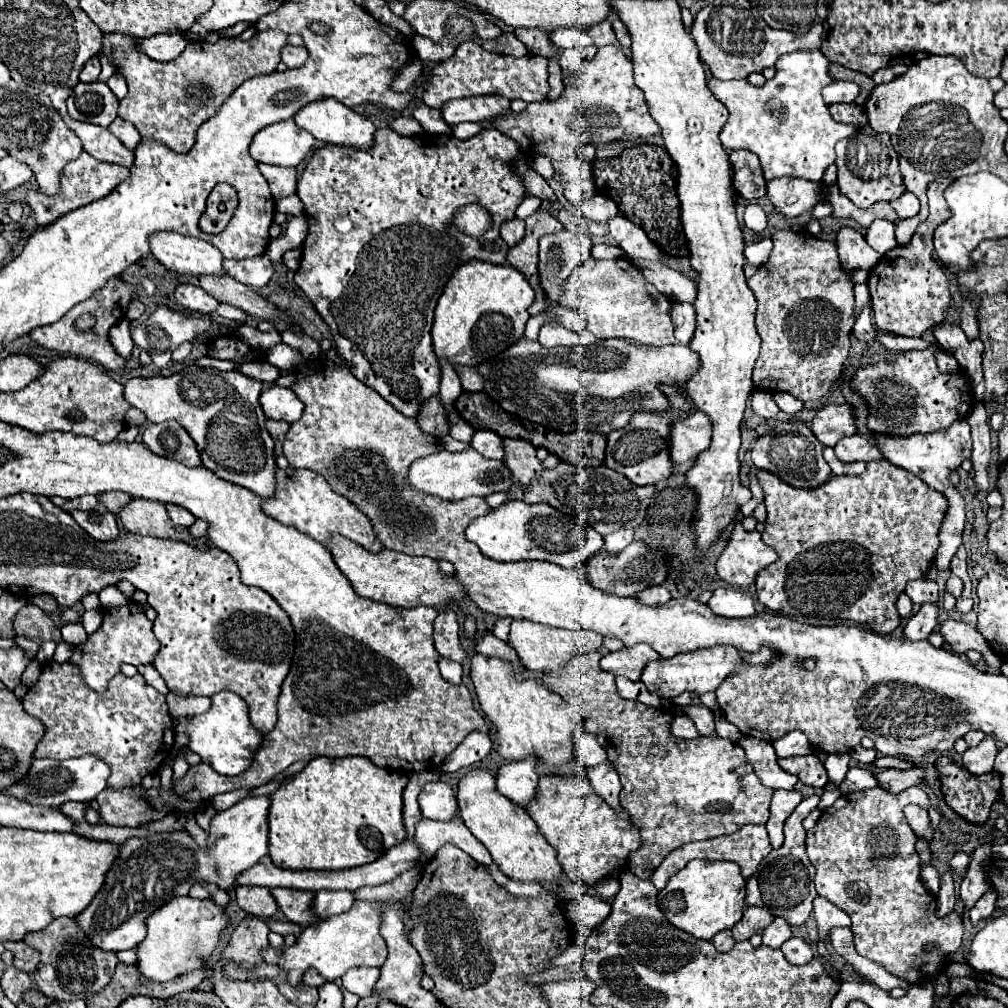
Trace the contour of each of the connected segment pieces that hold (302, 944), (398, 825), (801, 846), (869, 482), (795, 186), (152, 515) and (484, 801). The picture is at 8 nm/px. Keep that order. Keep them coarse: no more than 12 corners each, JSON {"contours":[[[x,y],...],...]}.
{"contours":[[[379,903],[303,929],[295,945],[259,955],[291,985],[315,969],[335,981],[353,967],[381,967]],[[317,757],[269,805],[283,869],[349,869],[405,839],[407,777]],[[803,799],[785,843],[747,879],[747,905],[803,925],[817,897],[803,819]],[[871,461],[797,489],[757,471],[779,559],[757,599],[893,633],[947,499]],[[779,177],[767,197],[785,217],[799,217],[821,201],[809,179]],[[131,499],[119,521],[137,535],[207,547],[171,523],[159,501]],[[495,775],[459,781],[465,827],[519,881],[561,877],[555,849]]]}

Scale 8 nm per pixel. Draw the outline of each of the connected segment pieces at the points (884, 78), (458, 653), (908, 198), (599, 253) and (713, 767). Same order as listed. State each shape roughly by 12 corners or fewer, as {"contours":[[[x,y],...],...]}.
{"contours":[[[905,65],[885,67],[872,79],[877,85],[888,83],[907,71]],[[439,611],[435,649],[441,657],[463,663],[457,615]],[[905,191],[891,201],[899,219],[919,213],[919,199]],[[609,243],[593,245],[591,257],[595,259],[621,259],[619,245]],[[581,653],[527,671],[579,711],[621,779],[649,879],[677,847],[767,823],[773,791],[727,739],[679,739]]]}

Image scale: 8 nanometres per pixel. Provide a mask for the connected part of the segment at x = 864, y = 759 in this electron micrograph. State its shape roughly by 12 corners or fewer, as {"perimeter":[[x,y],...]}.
{"perimeter":[[860,744],[850,752],[853,759],[863,764],[872,763],[877,753]]}

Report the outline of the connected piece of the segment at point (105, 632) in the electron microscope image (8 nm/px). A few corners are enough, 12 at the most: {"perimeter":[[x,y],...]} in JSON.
{"perimeter":[[139,603],[111,607],[71,663],[97,693],[159,641]]}

